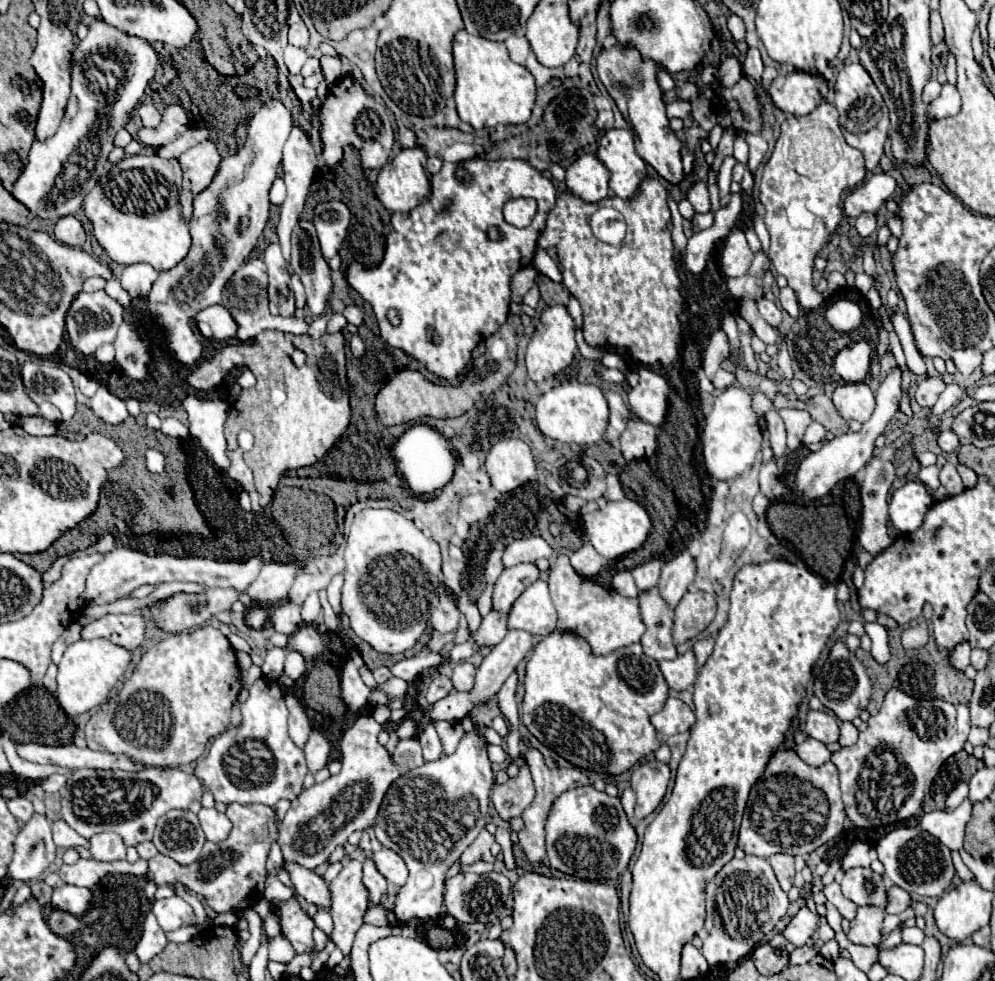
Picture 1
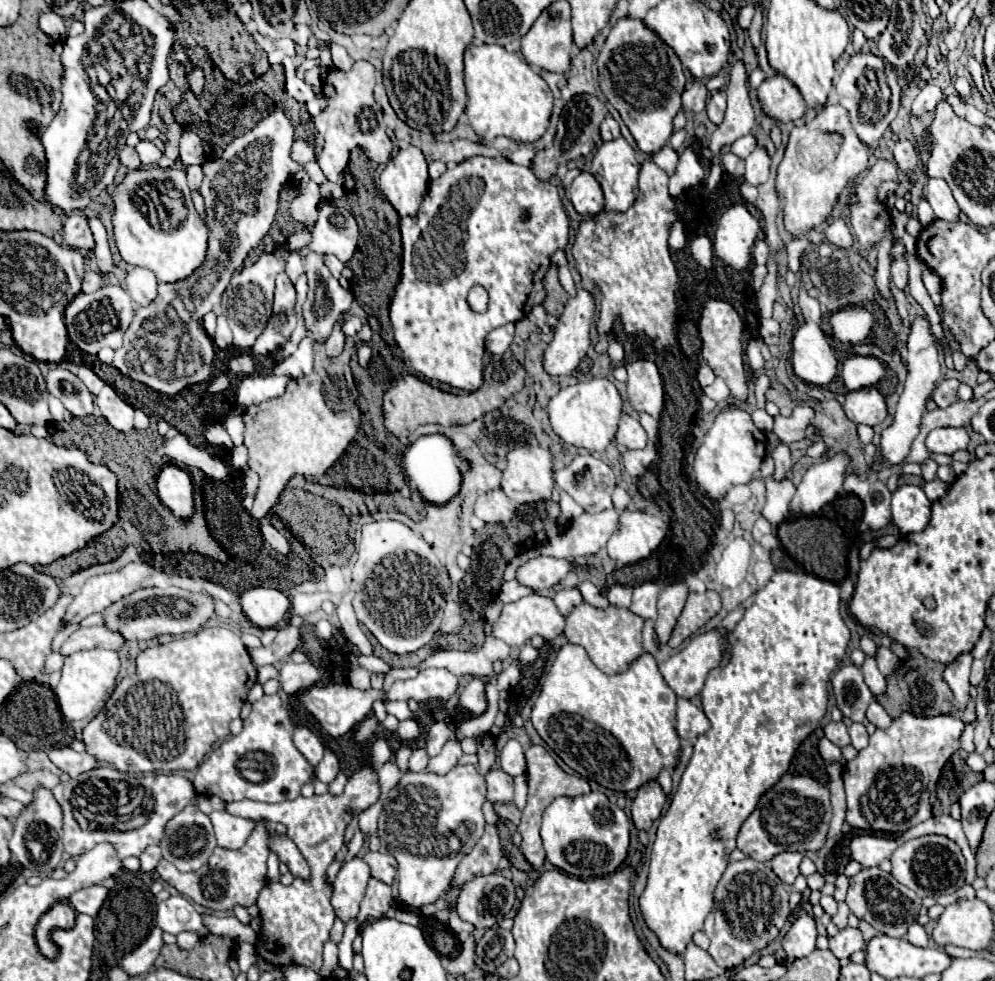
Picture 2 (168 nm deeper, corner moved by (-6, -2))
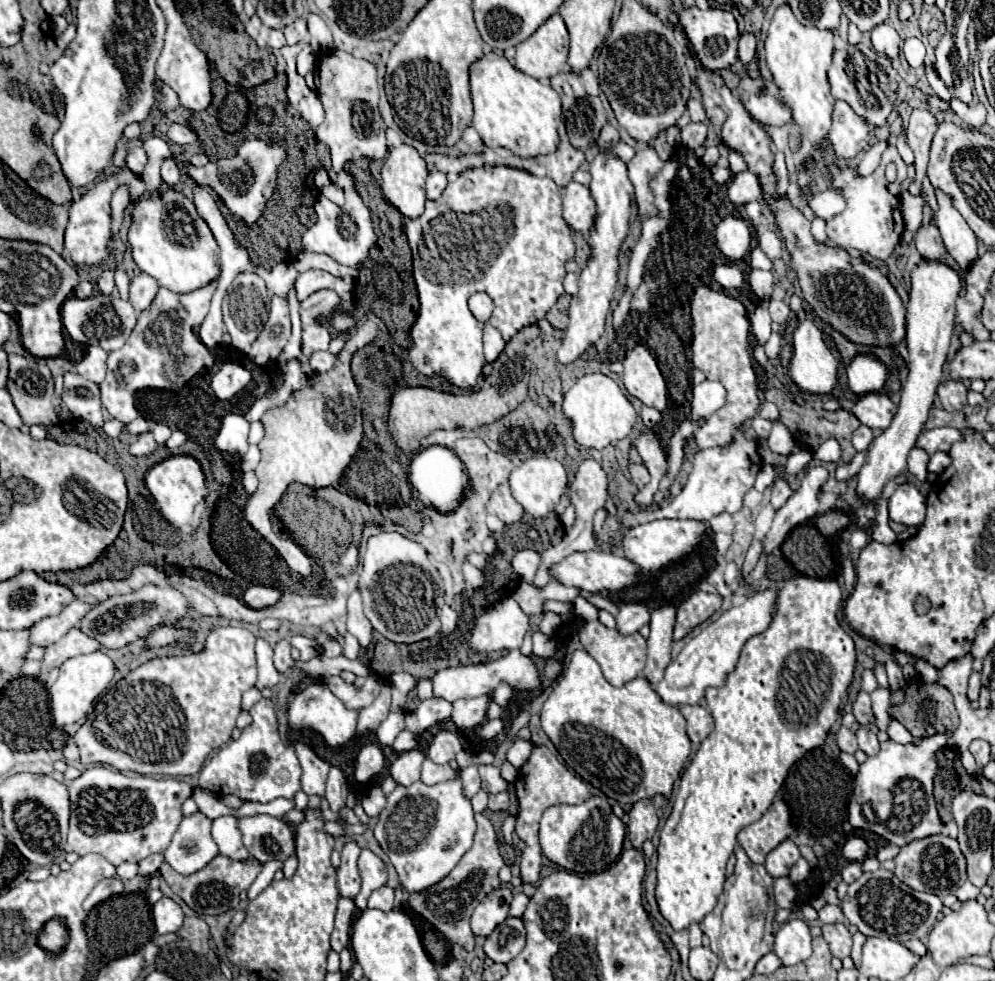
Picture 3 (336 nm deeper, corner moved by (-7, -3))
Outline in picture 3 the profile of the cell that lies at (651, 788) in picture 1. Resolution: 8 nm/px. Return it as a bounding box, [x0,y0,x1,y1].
[628,801,658,849]

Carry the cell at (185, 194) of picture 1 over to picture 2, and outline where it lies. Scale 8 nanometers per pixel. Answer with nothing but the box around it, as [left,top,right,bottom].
[187,166,203,190]

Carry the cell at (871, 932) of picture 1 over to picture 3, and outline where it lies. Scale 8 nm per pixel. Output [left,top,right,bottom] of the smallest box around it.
[822,923,852,959]

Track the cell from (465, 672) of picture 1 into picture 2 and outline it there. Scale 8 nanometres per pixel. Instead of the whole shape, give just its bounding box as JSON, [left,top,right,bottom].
[459,678,487,716]

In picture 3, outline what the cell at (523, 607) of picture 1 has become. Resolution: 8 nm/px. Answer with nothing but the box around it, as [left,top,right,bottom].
[468,597,530,653]

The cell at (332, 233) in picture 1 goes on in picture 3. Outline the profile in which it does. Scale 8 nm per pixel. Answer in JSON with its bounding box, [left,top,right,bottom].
[302,193,376,269]

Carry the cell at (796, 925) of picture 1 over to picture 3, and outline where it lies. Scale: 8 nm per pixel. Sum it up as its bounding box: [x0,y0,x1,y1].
[772,917,812,965]

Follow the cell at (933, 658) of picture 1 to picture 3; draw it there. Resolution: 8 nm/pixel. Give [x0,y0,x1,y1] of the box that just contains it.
[890,681,958,739]

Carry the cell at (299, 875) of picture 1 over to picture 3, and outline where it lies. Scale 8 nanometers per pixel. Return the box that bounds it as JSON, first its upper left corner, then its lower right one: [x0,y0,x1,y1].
[238,815,294,863]

